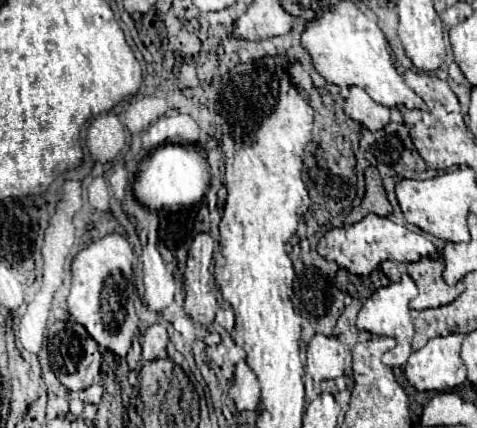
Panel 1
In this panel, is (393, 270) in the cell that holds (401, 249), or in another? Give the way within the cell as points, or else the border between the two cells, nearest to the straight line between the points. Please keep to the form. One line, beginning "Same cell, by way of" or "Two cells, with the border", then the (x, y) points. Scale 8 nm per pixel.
Two cells, with the border (379, 268), (380, 265), (382, 263), (385, 263), (386, 261), (417, 263), (419, 262), (419, 260), (422, 259), (432, 259)

